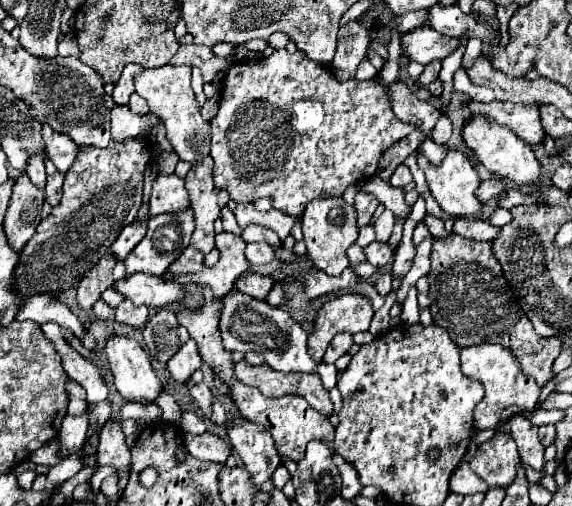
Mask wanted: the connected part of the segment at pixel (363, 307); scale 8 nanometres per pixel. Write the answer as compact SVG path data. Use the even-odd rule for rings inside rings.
M346 294L340 298L334 298L322 306L318 312L318 318L314 320L316 330L310 334L310 354L316 360L322 360L330 340L340 332L366 332L370 326L370 320L374 316L370 300L366 296L358 294Z

